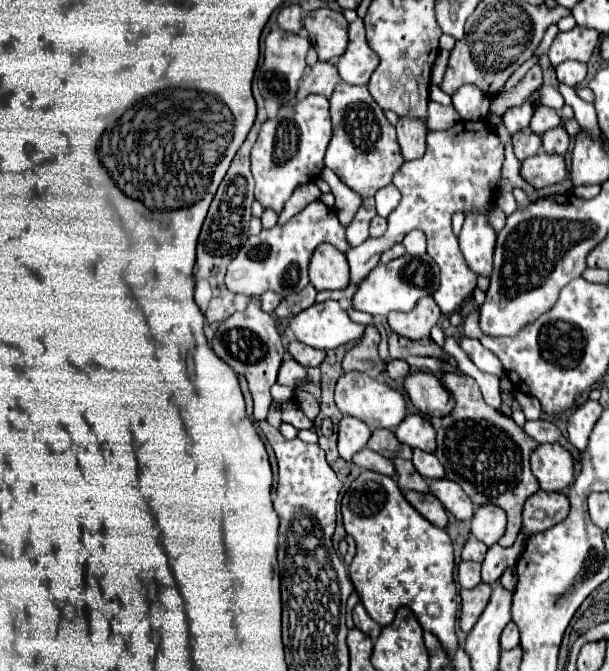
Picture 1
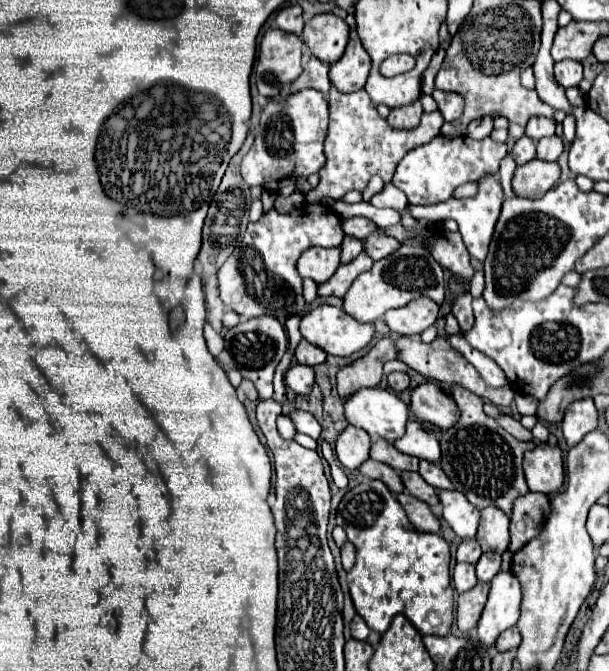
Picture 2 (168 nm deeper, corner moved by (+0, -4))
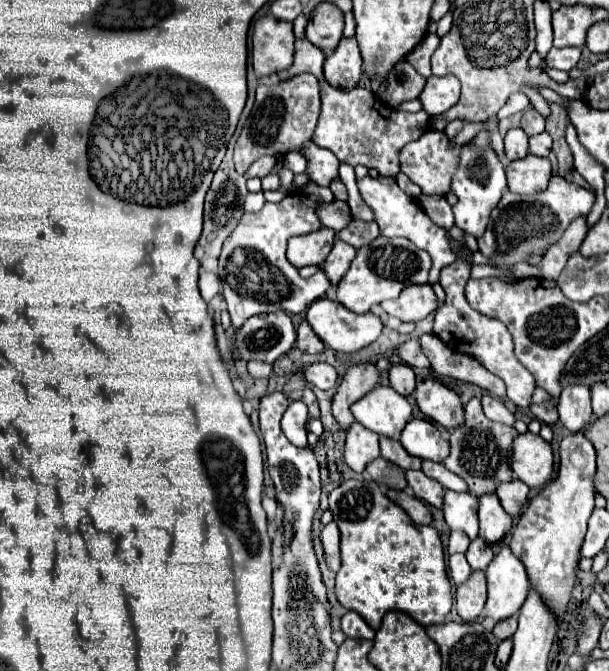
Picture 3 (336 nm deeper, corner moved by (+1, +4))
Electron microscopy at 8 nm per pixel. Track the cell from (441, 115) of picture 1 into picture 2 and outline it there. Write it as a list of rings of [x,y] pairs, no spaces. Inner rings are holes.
[[[335,87],[329,91],[327,97],[329,103],[329,131],[325,137],[325,157],[327,163],[319,171],[319,185],[306,193],[307,203],[319,203],[323,197],[341,199],[345,193],[357,189],[363,191],[367,181],[373,175],[381,175],[385,183],[391,183],[393,173],[403,159],[407,151],[411,151],[417,145],[425,145],[433,137],[439,135],[439,129],[443,125],[443,117],[439,111],[425,113],[421,117],[421,123],[417,129],[393,129],[387,119],[383,119],[373,101],[369,99],[367,91],[355,91],[355,93],[339,93]]]

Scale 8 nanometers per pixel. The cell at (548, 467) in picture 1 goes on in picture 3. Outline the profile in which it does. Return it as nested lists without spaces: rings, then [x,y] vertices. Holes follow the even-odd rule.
[[[530,431],[518,435],[512,453],[512,471],[530,489],[540,489],[552,479],[554,471],[552,445]]]

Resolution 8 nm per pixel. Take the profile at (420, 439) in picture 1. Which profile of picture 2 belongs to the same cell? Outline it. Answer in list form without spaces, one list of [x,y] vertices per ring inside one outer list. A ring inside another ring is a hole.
[[[409,421],[405,435],[395,441],[395,447],[401,449],[401,453],[409,453],[413,457],[433,461],[433,463],[437,463],[441,457],[439,439],[435,431],[421,421]]]

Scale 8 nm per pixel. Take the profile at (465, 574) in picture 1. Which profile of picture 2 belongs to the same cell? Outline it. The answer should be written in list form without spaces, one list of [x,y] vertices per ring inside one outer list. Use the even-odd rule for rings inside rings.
[[[457,563],[453,569],[453,585],[457,593],[469,591],[477,585],[477,575],[475,575],[475,565],[469,563]]]

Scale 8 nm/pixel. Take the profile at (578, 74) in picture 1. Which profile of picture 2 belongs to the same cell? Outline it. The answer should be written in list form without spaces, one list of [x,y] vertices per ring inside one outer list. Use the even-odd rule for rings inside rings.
[[[559,61],[555,63],[555,79],[567,89],[567,87],[575,87],[579,85],[579,81],[583,79],[583,65],[579,61]]]

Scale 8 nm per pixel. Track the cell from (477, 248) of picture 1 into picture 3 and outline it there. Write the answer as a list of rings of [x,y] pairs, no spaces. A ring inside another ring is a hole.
[[[472,145],[464,147],[464,155],[460,157],[460,169],[456,171],[456,177],[452,177],[452,193],[458,195],[458,203],[452,207],[456,225],[470,233],[472,237],[482,237],[490,219],[492,209],[500,203],[500,197],[508,191],[504,167],[498,161],[494,149],[476,149]]]

